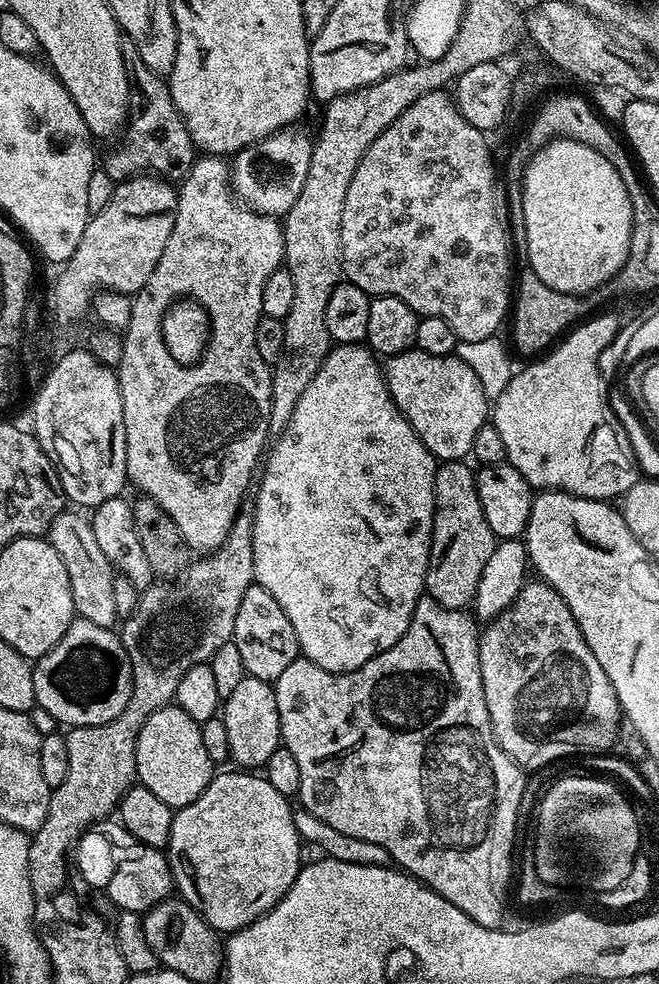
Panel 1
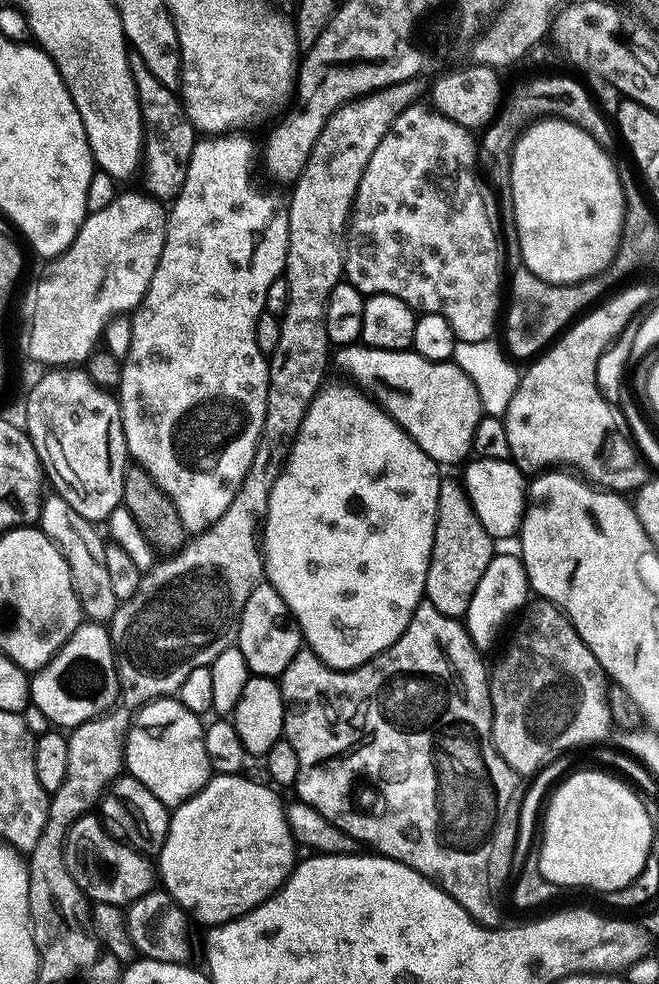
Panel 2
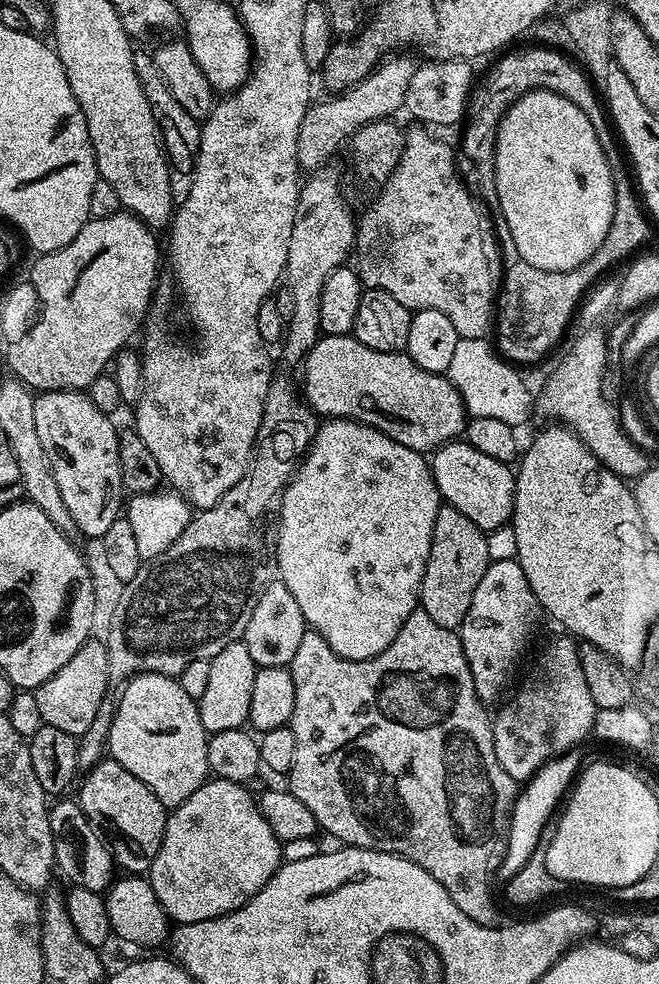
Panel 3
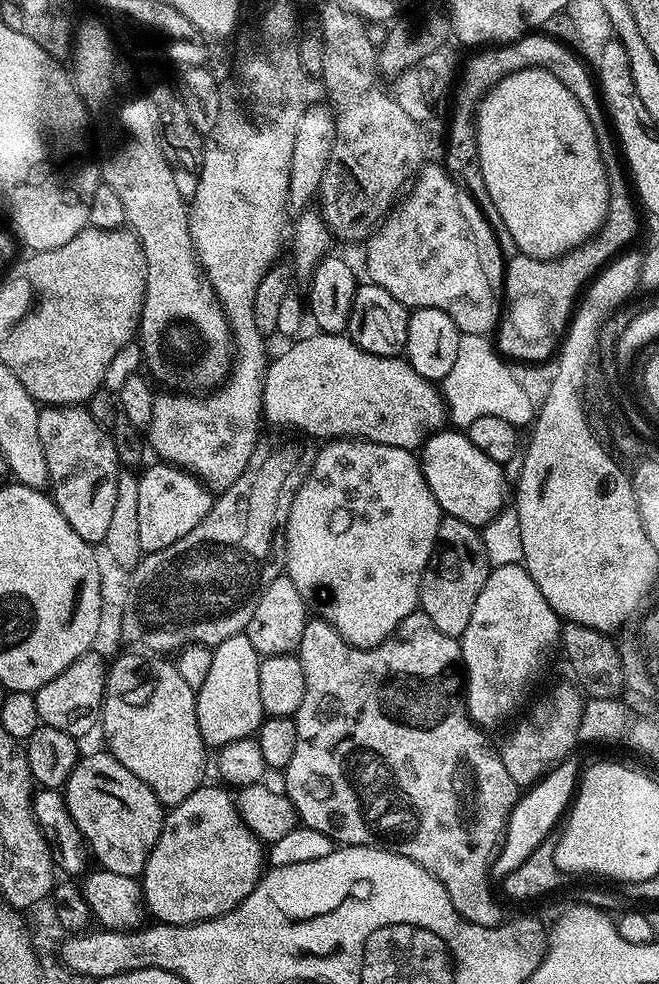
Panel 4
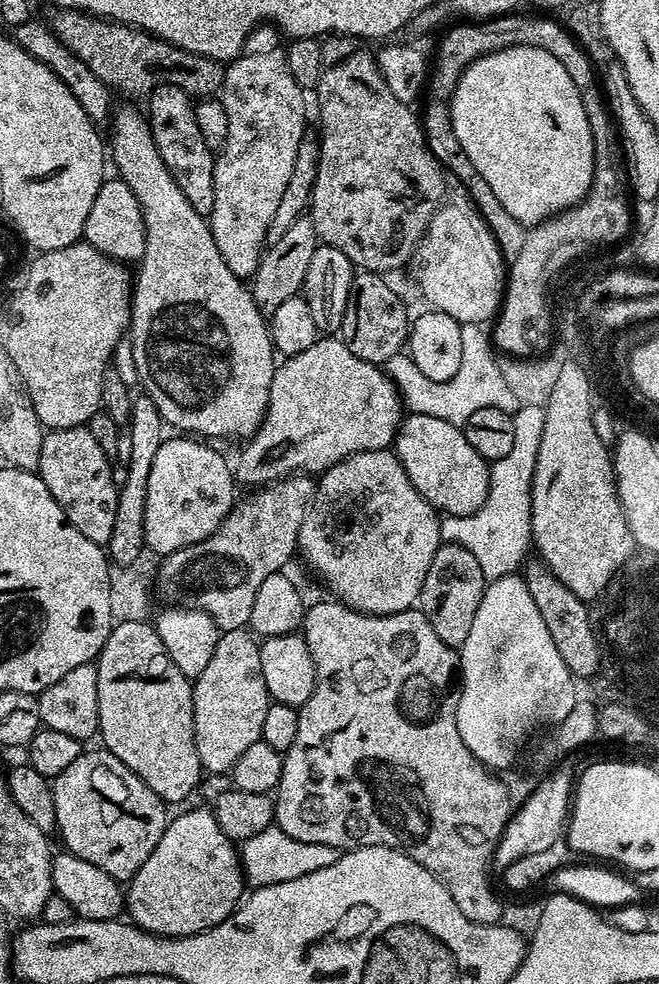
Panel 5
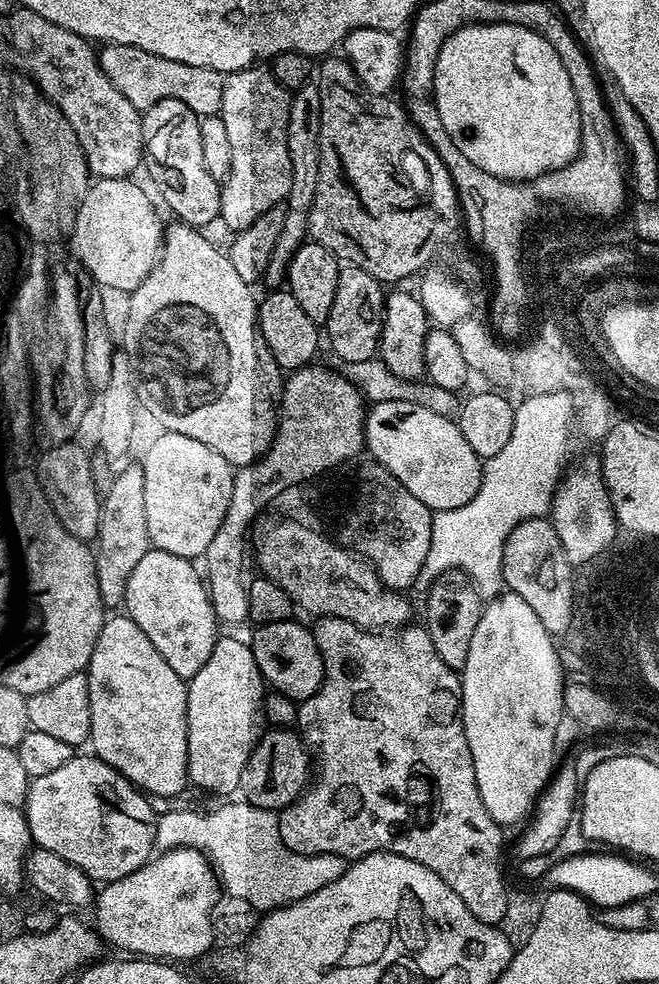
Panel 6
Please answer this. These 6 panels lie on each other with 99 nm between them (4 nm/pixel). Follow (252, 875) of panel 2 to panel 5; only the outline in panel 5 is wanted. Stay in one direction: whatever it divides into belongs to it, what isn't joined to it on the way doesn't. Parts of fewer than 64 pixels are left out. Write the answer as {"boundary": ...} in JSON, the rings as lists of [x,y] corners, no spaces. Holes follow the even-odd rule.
{"boundary":[[[211,807],[192,808],[168,821],[154,854],[126,888],[126,912],[136,927],[159,936],[189,936],[218,926],[236,911],[246,892],[237,845],[218,826]]]}

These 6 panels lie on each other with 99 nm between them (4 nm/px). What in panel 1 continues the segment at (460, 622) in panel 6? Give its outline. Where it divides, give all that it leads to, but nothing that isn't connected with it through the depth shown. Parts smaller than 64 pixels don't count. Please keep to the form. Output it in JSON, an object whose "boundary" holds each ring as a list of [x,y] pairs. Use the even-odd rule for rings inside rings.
{"boundary":[[[450,460],[441,463],[436,469],[436,513],[432,523],[432,553],[428,555],[428,569],[424,579],[426,595],[434,602],[447,608],[467,609],[476,599],[478,578],[482,578],[482,569],[494,554],[498,537],[490,530],[486,514],[482,514],[482,502],[478,498],[476,472],[467,468],[464,460]]]}

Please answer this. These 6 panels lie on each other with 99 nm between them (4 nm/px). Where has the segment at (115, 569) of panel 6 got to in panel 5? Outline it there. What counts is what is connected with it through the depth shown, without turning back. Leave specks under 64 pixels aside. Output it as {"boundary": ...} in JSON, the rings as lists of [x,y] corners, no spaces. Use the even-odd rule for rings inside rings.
{"boundary":[[[147,394],[133,397],[129,424],[126,434],[130,438],[130,462],[126,467],[126,475],[118,488],[118,506],[115,510],[114,531],[106,548],[109,557],[120,566],[133,565],[145,549],[145,502],[146,484],[149,482],[150,468],[154,457],[158,454],[165,438],[165,425],[158,414],[157,407]]]}

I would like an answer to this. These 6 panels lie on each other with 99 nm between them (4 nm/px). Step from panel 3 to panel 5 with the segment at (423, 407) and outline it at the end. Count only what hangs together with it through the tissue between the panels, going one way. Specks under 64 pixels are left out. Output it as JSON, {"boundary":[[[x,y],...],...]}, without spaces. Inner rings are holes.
{"boundary":[[[317,338],[314,346],[310,346],[310,350],[302,350],[302,354],[294,354],[287,357],[277,367],[274,378],[270,382],[270,398],[268,399],[268,409],[264,415],[264,420],[258,426],[258,430],[243,445],[244,448],[237,458],[236,464],[234,460],[234,476],[237,481],[240,480],[244,484],[252,484],[248,486],[267,486],[275,484],[277,480],[282,480],[286,476],[293,474],[319,474],[326,471],[330,466],[334,466],[338,462],[342,462],[346,458],[350,458],[359,452],[369,452],[370,450],[378,450],[379,448],[388,448],[396,439],[396,432],[400,428],[402,419],[402,397],[400,391],[396,389],[396,384],[383,367],[378,364],[371,364],[362,358],[358,358],[358,354],[350,354],[350,350],[345,346],[344,341],[339,338]]]}

